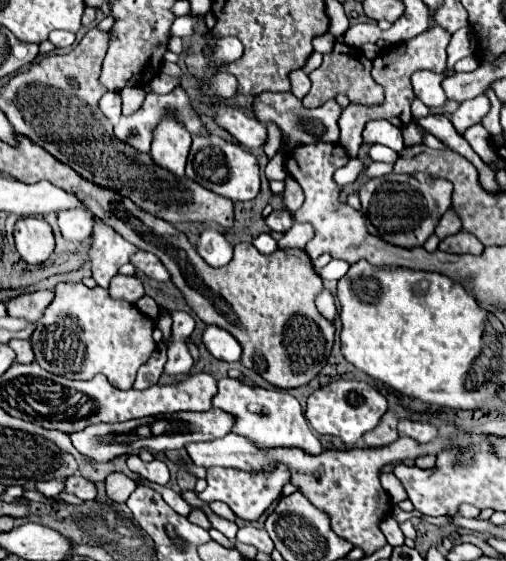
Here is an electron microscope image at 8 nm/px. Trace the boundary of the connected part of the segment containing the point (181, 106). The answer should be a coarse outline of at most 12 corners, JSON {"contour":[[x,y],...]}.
{"contour":[[181,87],[143,91],[141,109],[115,123],[117,139],[149,151],[153,129],[175,109],[191,133],[205,133]]}

